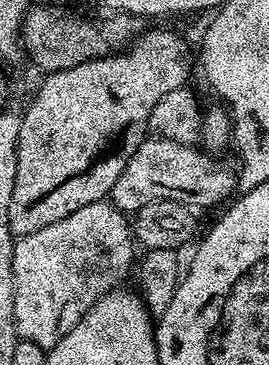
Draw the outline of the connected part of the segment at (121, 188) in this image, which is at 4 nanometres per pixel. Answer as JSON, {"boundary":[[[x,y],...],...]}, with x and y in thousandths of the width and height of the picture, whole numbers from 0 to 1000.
{"boundary":[[[580,370],[539,381],[524,403],[494,414],[494,436],[465,447],[450,490],[435,490],[435,501],[413,518],[409,548],[472,589],[494,589],[513,573],[539,567],[539,556],[572,551],[673,545],[680,559],[714,567],[814,559],[825,564],[877,526],[877,466],[862,455],[855,463],[836,444],[810,441],[799,433],[810,427],[740,403],[721,408],[717,400],[725,397],[710,392],[610,384]]]}

